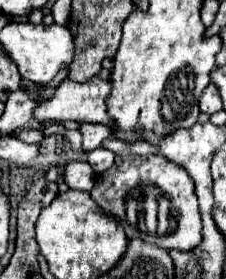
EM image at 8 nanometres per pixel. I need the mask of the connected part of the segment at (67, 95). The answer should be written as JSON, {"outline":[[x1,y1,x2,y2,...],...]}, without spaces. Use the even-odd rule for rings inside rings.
{"outline":[[66,78,46,102,40,102,34,118,44,120,74,120,74,122,100,122,114,130,110,116,106,114,106,96,110,94,110,84,100,78,90,78,88,82,72,82]]}

